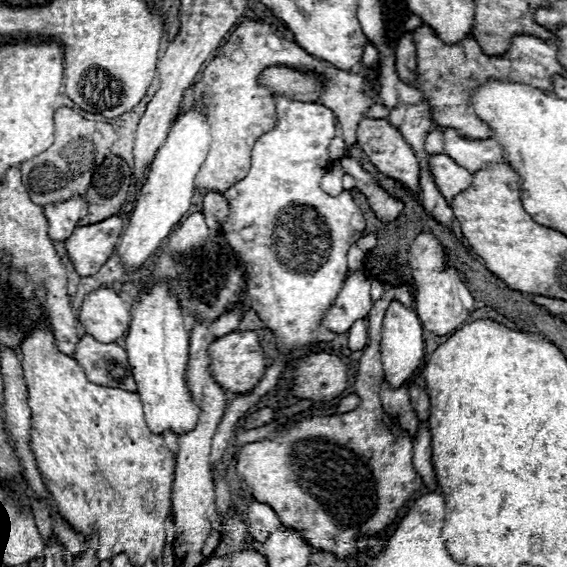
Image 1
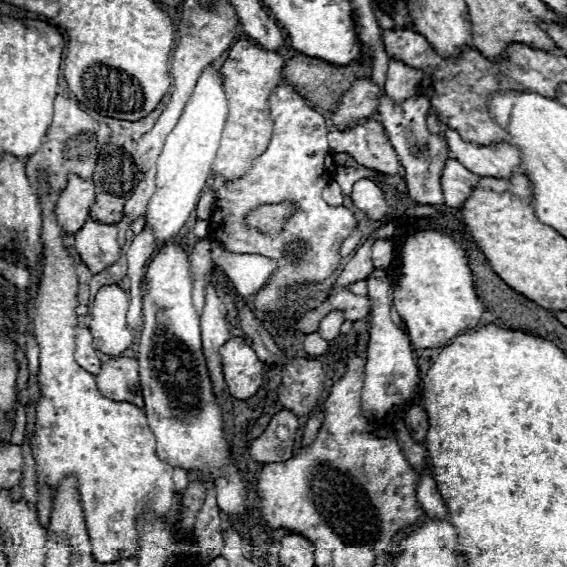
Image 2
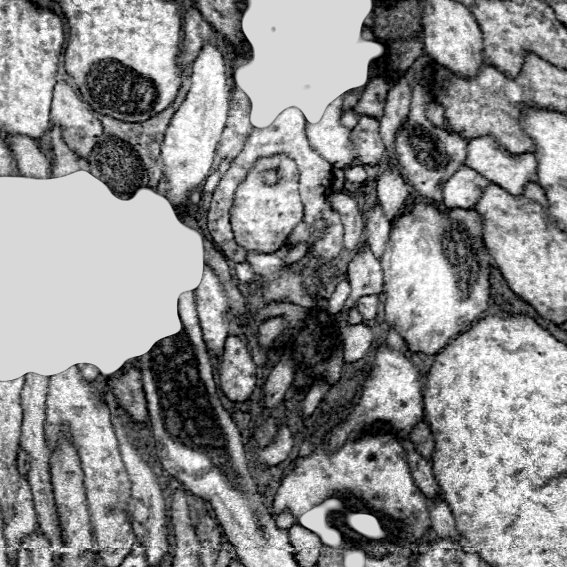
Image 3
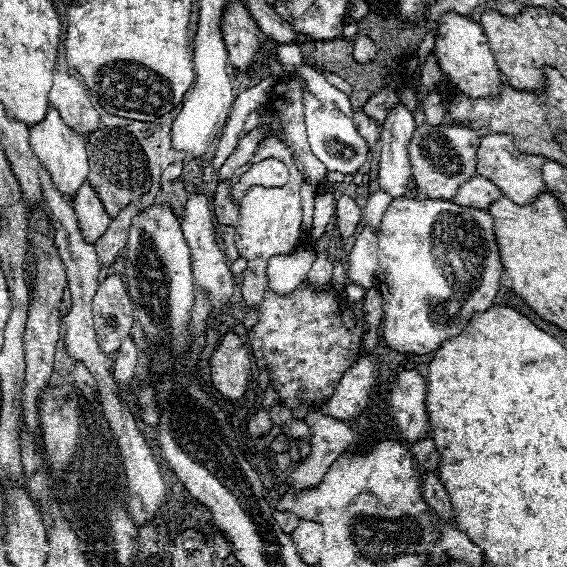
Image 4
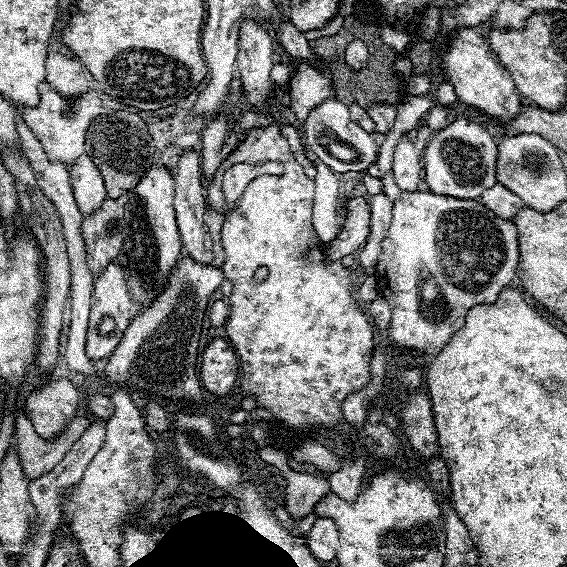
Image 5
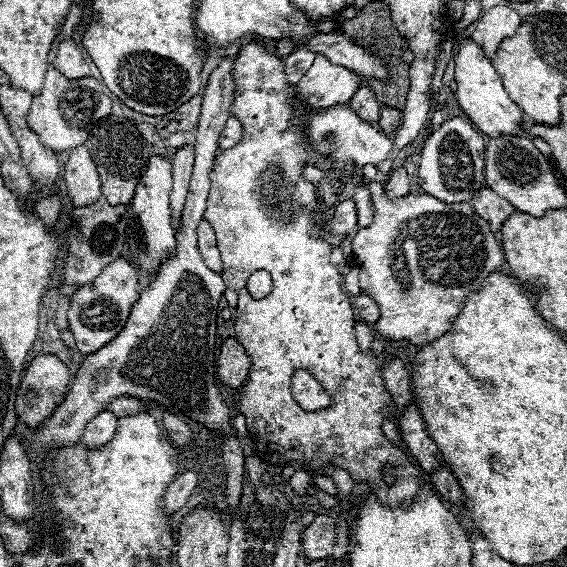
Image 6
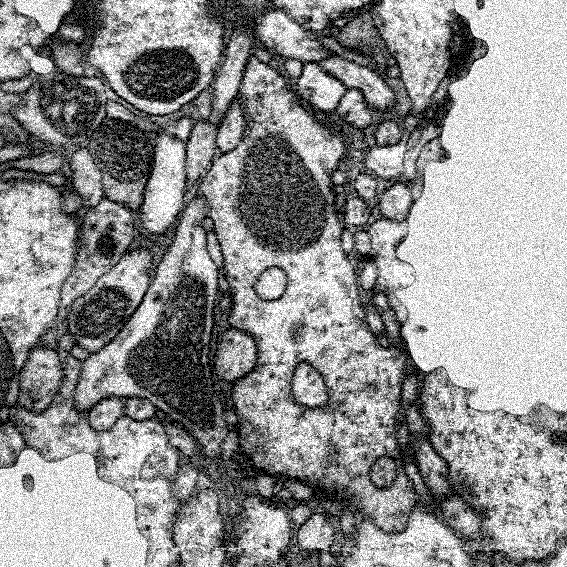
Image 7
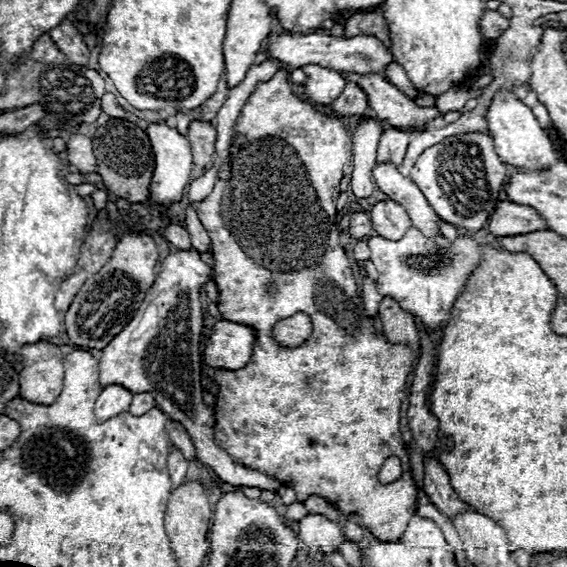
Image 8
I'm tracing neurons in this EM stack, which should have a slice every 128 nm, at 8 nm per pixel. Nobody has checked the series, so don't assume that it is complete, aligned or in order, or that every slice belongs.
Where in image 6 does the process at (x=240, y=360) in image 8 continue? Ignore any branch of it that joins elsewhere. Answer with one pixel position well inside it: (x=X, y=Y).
(x=233, y=364)

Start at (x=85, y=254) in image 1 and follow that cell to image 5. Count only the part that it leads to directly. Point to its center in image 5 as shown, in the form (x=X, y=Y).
(x=87, y=182)

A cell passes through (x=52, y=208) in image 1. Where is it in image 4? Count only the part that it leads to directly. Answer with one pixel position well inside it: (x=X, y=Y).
(x=64, y=153)

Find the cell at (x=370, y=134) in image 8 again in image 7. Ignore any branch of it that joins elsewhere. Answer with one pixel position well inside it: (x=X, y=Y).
(x=366, y=188)

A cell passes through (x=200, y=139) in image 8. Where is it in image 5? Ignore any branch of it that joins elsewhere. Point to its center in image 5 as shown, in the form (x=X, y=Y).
(x=190, y=203)

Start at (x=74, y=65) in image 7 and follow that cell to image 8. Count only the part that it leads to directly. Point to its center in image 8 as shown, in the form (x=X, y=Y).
(x=65, y=37)

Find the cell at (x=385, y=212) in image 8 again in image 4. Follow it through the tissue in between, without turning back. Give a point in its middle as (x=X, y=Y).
(x=394, y=175)

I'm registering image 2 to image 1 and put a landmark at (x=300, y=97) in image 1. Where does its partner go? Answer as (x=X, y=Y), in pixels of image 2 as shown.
(x=299, y=106)

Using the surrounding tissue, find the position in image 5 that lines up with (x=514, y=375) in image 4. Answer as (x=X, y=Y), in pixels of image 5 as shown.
(x=515, y=369)

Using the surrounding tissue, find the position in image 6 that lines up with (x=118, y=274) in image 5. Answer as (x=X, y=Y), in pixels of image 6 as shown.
(x=116, y=273)

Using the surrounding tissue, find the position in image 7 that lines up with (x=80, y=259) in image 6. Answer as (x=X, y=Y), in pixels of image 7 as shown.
(x=84, y=268)

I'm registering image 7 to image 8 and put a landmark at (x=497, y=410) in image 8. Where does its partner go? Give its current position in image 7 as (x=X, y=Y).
(x=499, y=418)

